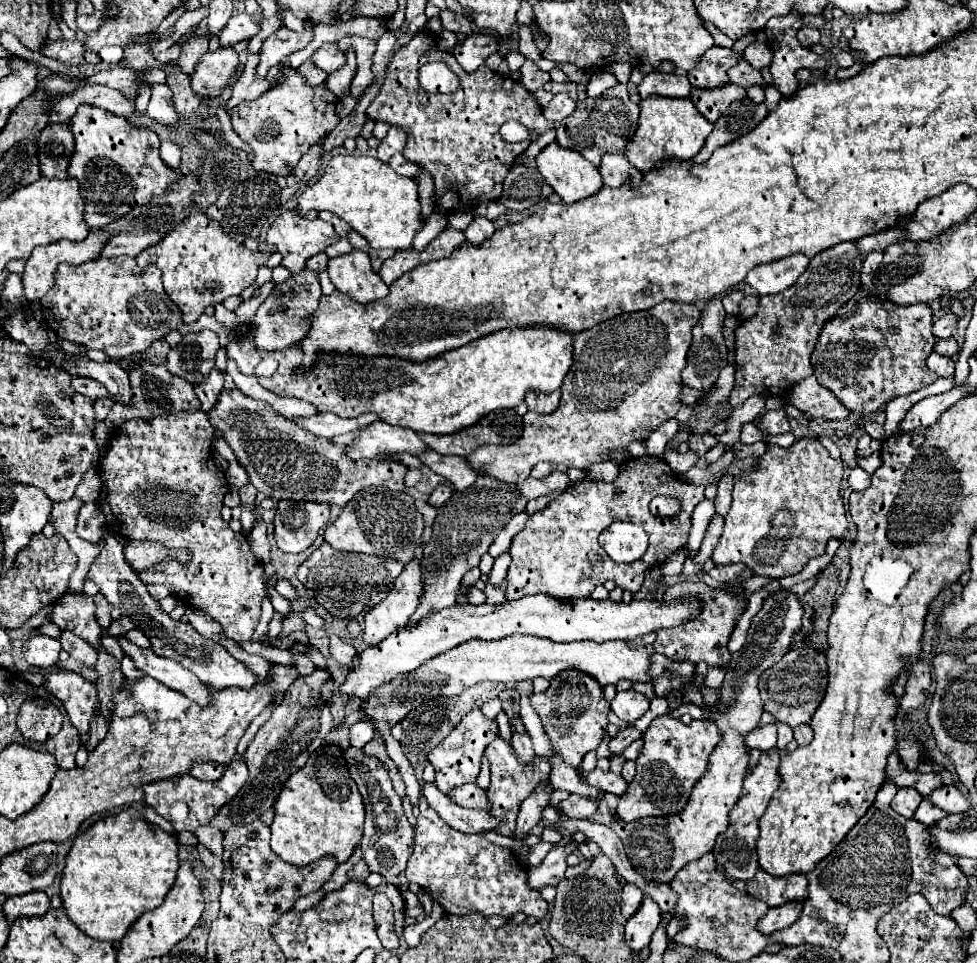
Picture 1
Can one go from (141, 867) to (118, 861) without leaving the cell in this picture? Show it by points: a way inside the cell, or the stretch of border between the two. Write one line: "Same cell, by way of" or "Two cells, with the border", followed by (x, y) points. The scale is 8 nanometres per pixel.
Same cell, by way of (130, 860)

